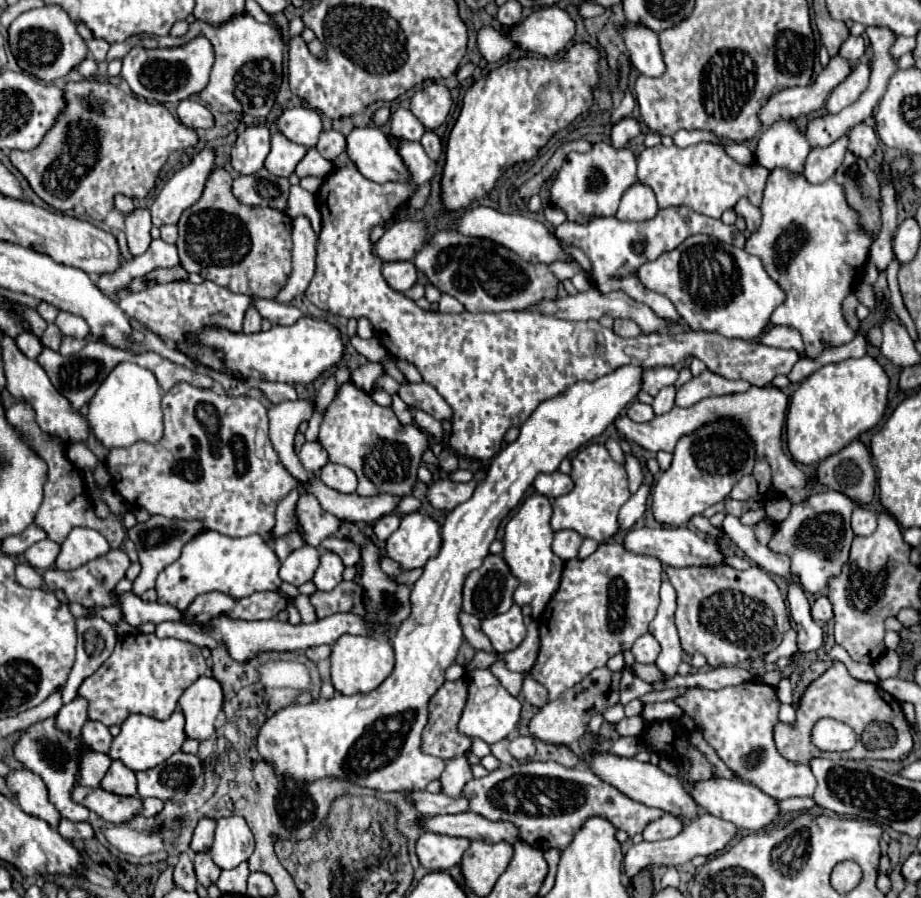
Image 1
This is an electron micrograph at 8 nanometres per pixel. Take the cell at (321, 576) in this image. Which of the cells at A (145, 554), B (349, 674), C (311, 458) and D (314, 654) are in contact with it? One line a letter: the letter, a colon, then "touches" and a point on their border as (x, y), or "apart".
A: apart
B: apart
C: apart
D: apart

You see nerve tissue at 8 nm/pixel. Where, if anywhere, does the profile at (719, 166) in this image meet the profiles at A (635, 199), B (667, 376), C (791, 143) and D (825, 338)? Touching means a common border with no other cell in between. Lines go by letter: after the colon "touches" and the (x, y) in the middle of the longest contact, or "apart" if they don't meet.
A: touches (652, 190)
B: apart
C: touches (761, 166)
D: touches (763, 189)

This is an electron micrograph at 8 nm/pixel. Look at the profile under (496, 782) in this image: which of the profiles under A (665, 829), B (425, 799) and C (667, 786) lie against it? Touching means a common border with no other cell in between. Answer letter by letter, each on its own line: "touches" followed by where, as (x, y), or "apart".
A: touches (651, 822)
B: touches (467, 800)
C: touches (620, 790)

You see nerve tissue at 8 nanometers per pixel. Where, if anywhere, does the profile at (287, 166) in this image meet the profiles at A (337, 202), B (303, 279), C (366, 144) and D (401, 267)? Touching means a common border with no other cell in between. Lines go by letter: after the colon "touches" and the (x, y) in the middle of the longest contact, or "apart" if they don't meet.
A: apart
B: apart
C: apart
D: apart

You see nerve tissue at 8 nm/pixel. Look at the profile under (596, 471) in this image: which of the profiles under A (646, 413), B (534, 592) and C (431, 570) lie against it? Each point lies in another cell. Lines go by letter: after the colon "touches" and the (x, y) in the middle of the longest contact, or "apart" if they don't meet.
A: apart
B: touches (550, 517)
C: touches (583, 446)

